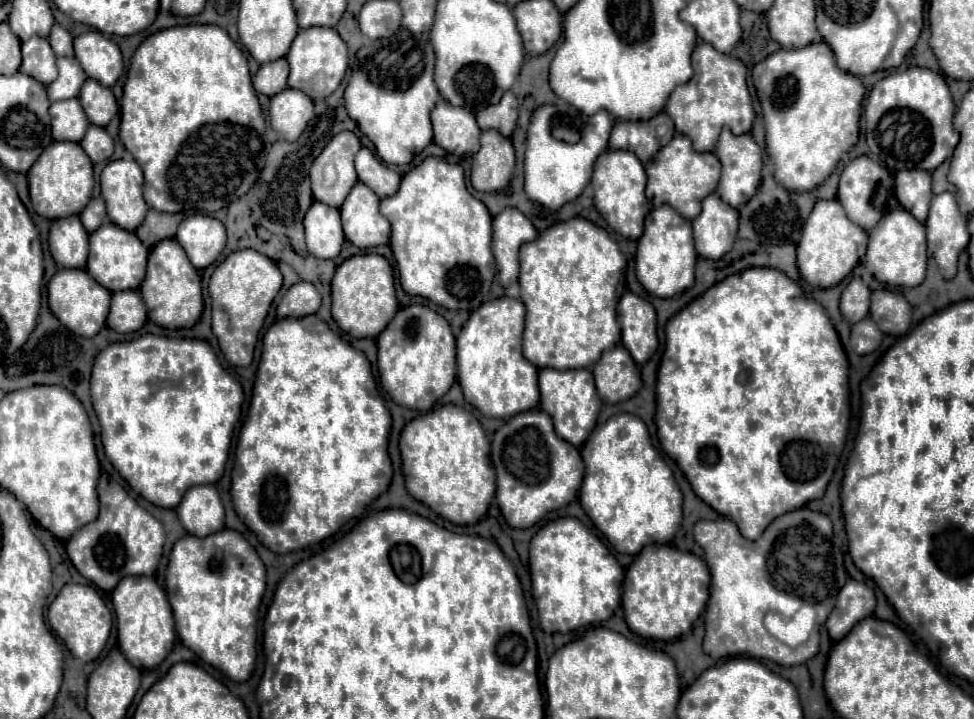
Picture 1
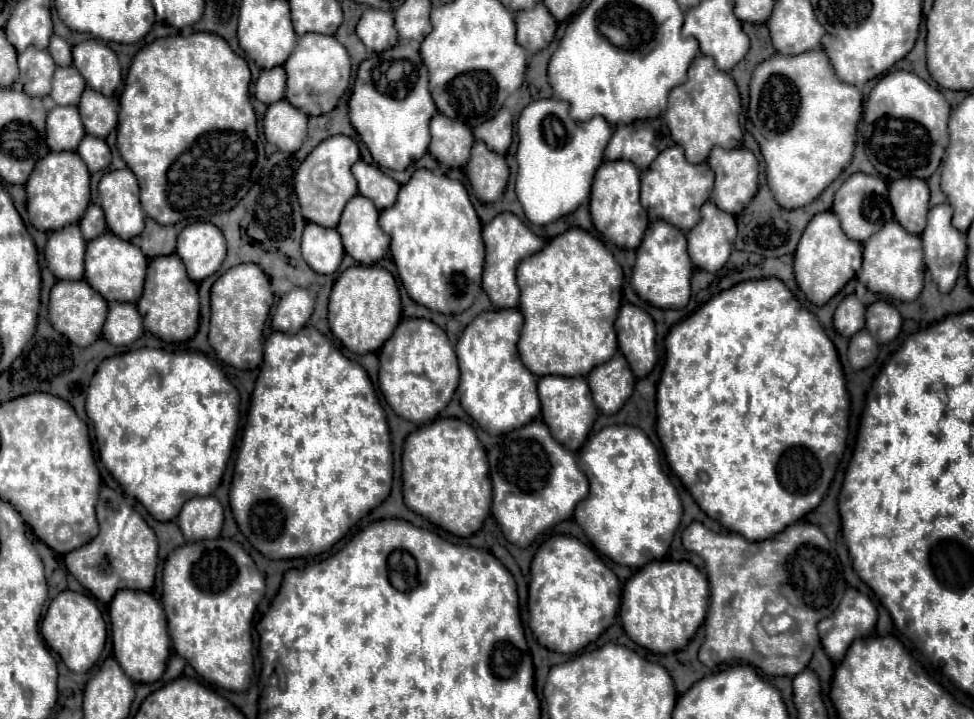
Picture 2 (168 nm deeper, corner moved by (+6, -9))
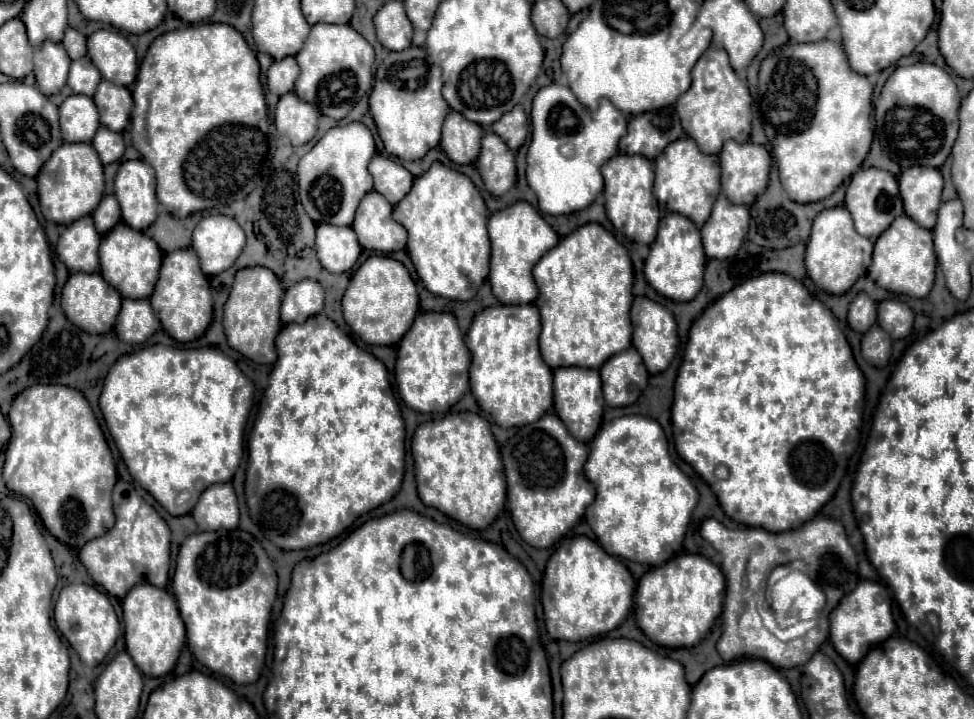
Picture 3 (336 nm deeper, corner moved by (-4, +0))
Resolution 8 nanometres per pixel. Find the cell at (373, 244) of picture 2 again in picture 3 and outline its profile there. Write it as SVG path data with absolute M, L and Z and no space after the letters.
M367 193L355 213L353 229L363 249L391 253L405 249L407 231L391 217L393 205L381 193Z

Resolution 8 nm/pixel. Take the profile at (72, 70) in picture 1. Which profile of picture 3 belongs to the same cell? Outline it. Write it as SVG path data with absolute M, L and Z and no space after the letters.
M81 57L79 61L71 63L67 85L73 89L73 93L83 93L83 95L91 97L99 85L99 81L101 81L101 73L89 57Z

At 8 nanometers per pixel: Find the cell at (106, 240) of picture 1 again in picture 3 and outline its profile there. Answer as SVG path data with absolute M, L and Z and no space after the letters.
M119 223L115 225L115 229L103 235L101 247L99 247L99 261L101 261L103 279L115 289L119 289L121 297L147 299L153 293L155 281L159 277L161 251L153 239L149 239L141 231L131 229L125 223Z

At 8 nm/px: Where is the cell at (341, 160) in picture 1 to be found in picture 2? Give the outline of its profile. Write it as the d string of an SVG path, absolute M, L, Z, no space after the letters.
M331 136L323 140L299 166L295 176L295 194L299 198L301 214L307 222L325 228L337 228L345 204L359 192L351 166L359 160L359 148L349 136Z

